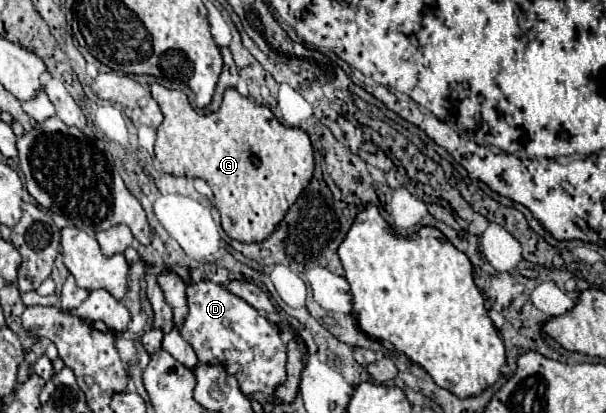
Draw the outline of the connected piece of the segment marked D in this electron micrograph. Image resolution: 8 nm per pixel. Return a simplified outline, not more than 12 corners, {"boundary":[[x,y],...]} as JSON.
{"boundary":[[188,283],[182,337],[240,389],[272,395],[286,347],[222,285]]}

